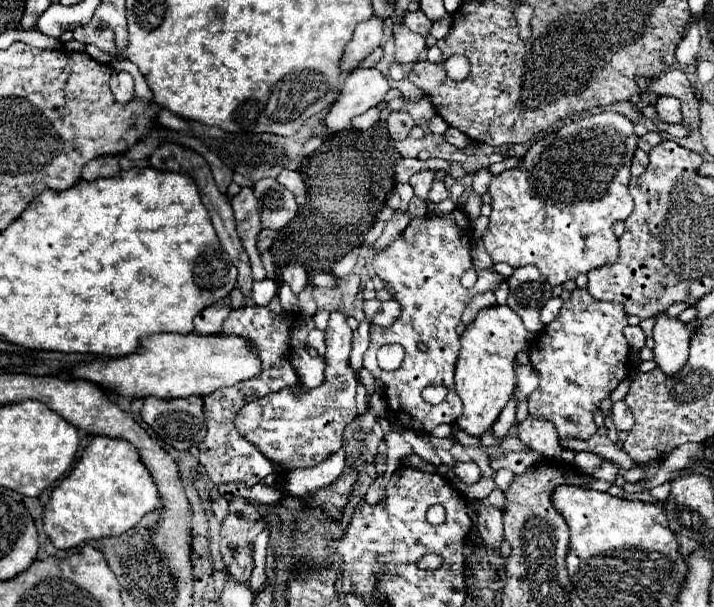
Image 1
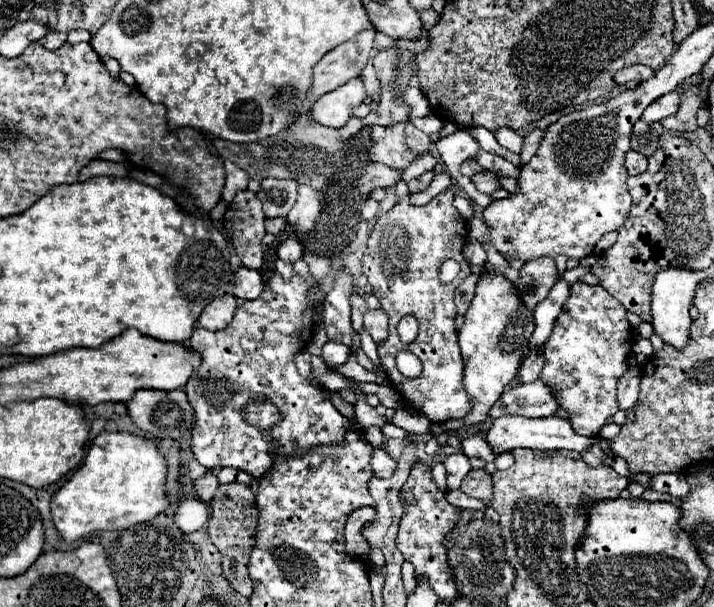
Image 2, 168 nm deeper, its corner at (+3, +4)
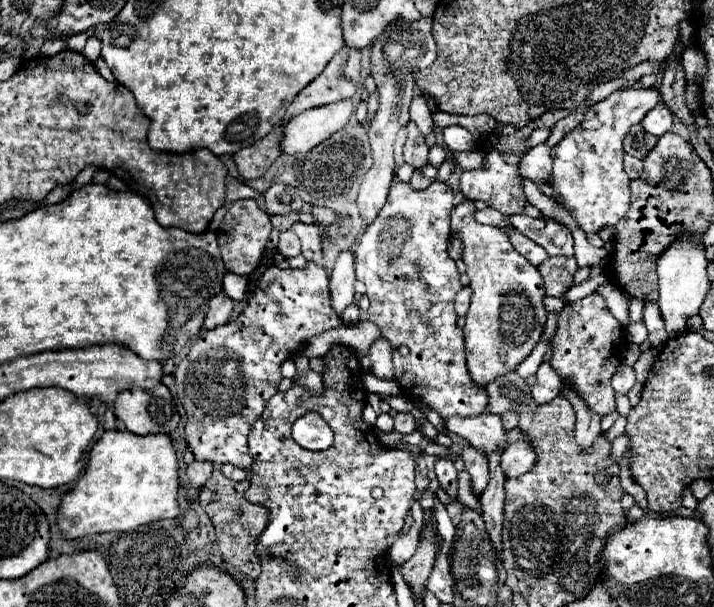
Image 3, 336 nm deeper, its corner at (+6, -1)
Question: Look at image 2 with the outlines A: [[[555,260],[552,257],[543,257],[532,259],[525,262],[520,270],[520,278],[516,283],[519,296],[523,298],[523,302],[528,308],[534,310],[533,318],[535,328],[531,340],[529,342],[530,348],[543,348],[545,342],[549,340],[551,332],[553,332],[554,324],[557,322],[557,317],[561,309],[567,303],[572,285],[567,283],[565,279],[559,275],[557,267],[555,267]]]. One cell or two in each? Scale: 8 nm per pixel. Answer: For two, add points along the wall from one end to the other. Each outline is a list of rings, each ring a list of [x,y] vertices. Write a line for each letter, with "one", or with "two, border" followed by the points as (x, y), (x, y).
A: two, border (561, 277), (547, 293), (534, 309)

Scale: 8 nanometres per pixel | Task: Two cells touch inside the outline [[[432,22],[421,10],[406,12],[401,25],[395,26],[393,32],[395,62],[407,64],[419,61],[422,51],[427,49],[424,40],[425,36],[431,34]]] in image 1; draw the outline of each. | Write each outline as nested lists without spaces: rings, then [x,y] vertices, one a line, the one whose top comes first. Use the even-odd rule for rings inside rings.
[[[418,10],[416,12],[406,12],[402,19],[401,26],[406,27],[407,30],[415,34],[427,36],[431,34],[431,27],[433,21],[428,19],[427,15],[423,11]]]
[[[401,25],[395,26],[393,34],[392,41],[396,47],[394,61],[399,64],[419,61],[422,51],[427,49],[425,36],[412,33]]]

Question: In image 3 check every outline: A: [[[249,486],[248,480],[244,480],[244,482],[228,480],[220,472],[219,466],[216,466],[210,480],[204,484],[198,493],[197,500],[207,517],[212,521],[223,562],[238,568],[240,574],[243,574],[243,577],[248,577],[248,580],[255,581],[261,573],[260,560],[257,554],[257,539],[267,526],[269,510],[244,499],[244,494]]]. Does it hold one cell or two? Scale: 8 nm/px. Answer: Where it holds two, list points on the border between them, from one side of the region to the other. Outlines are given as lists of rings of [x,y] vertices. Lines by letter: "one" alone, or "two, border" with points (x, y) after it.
A: one

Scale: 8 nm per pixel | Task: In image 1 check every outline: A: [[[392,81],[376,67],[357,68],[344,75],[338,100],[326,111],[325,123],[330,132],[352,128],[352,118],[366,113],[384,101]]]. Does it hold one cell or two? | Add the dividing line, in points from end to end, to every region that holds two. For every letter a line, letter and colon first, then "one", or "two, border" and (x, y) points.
A: one

